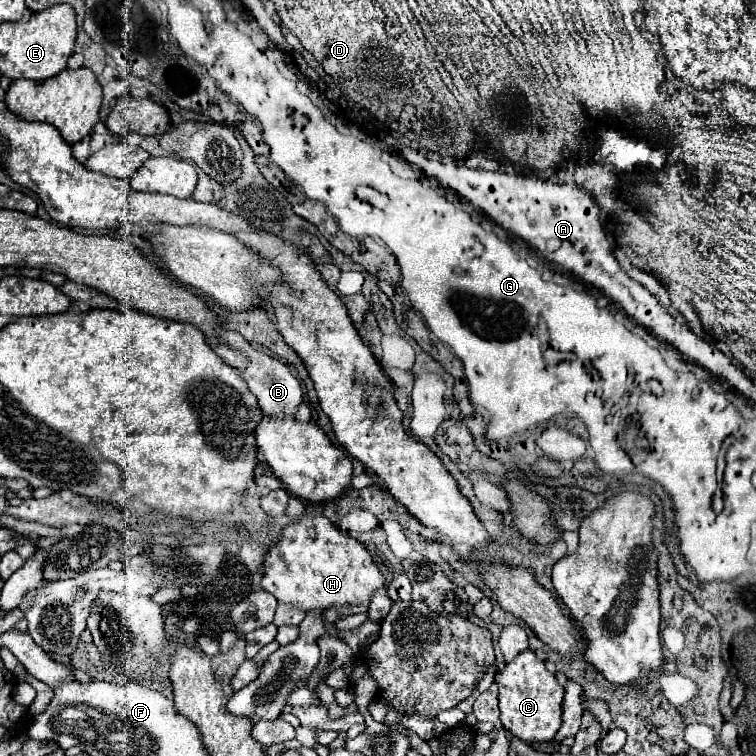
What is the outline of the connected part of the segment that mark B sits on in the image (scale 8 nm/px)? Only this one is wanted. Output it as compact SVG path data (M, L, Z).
M220 330L218 334L220 334L220 342L226 342L226 344L250 354L250 364L248 364L246 370L242 370L242 376L248 382L250 392L258 398L258 404L260 404L264 416L270 416L270 418L294 418L296 410L302 404L302 388L300 388L300 382L296 380L296 376L290 372L290 368L284 362L280 362L280 360L276 360L276 358L272 358L272 356L268 356L264 352L254 350L238 332Z

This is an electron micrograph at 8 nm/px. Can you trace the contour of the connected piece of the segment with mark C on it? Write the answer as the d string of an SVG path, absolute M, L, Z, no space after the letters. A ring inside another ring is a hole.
M532 650L520 652L504 670L498 674L498 700L500 700L500 720L502 726L512 732L512 736L524 742L548 742L554 738L562 724L562 700L564 688L556 682L554 674L546 668L542 660Z

